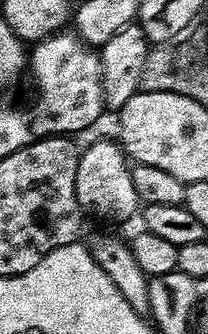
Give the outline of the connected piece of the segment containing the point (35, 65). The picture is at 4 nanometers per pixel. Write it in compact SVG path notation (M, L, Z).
M60 32L36 43L30 51L28 67L39 94L35 116L41 124L49 116L50 133L78 134L93 125L105 111L99 55L78 35Z

